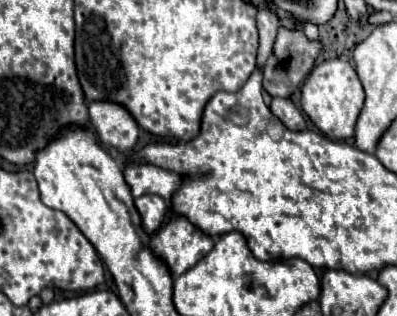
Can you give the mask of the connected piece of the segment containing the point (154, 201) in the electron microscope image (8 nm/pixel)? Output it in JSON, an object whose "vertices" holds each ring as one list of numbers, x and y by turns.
{"vertices":[[141,196,135,200,135,208,141,216,141,226,147,234,153,234,161,228,167,210,167,204,161,196]]}

